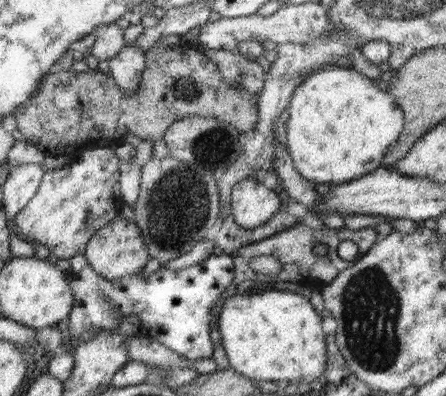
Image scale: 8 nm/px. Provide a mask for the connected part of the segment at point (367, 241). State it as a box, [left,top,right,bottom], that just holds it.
[231,222,377,292]

